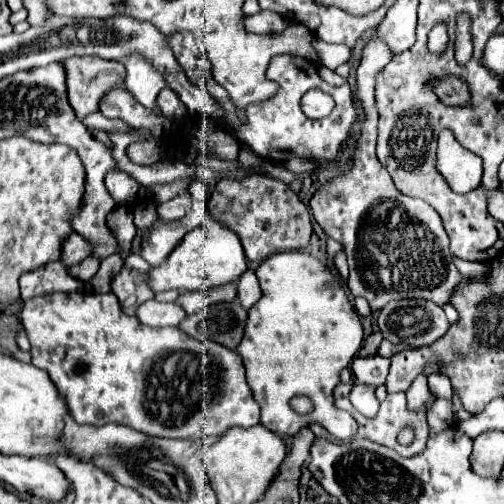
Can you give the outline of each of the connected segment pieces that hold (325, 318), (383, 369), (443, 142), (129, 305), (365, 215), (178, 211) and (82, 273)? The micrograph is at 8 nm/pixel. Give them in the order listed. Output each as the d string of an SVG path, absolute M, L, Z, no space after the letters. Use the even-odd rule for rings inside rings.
M283 251L267 257L257 269L257 279L263 297L247 311L243 339L235 351L243 359L243 365L247 369L247 383L255 395L255 401L261 407L261 425L277 435L293 437L301 431L301 427L319 423L339 441L353 439L357 423L349 413L341 413L333 405L333 389L339 383L341 369L345 369L353 361L353 357L361 347L363 327L339 279L331 273L331 269L323 261L303 251ZM295 395L311 397L315 405L313 413L309 415L289 413L289 401Z
M371 355L371 357L357 357L351 365L351 371L357 379L357 383L373 385L379 387L385 383L385 377L389 373L389 359L381 355Z
M449 129L439 133L437 169L455 193L469 193L471 189L477 189L483 175L481 157L461 147Z
M121 269L121 273L113 279L113 293L127 315L135 315L137 307L155 295L149 287L149 275L133 269Z
M371 37L365 45L361 65L357 67L355 99L363 111L363 121L361 137L357 139L353 155L353 167L345 175L323 183L313 193L309 205L323 231L345 245L349 259L349 291L353 297L365 297L371 311L383 309L389 301L411 297L429 299L443 307L445 303L451 303L451 297L461 283L459 271L453 265L443 221L431 205L403 195L375 155L377 109L373 87L375 75L383 65L387 65L387 61L391 61L391 57L393 53L377 37Z
M187 193L177 195L177 197L173 197L173 199L169 199L167 203L161 203L161 205L157 207L159 219L163 219L163 221L179 219L179 217L183 217L183 215L187 213L189 205L191 205L191 197L189 197Z
M95 257L91 259L85 259L83 263L77 263L77 265L65 265L65 269L69 271L69 275L71 277L75 277L75 279L79 279L79 281L89 281L95 273L97 273L97 269L99 269L99 261L95 261ZM89 261L89 265L85 265Z

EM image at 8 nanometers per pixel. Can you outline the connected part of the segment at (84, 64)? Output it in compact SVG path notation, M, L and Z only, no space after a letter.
M73 57L67 65L67 93L79 119L99 111L101 99L115 87L125 85L125 65L101 57Z

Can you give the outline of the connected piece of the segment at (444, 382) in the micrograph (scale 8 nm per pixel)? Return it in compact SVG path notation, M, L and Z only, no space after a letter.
M431 373L429 375L429 389L437 397L443 397L443 399L451 399L451 393L453 393L453 387L451 387L449 377L443 375L443 373Z

